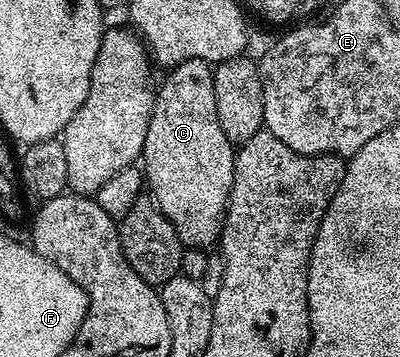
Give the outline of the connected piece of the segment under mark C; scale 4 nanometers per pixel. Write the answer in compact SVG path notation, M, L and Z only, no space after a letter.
M187 60L176 65L167 73L168 76L164 80L164 85L159 85L158 91L154 96L152 106L152 117L150 118L150 126L146 130L146 142L142 153L142 171L146 181L147 191L150 193L151 199L156 201L156 206L162 210L162 214L170 222L170 226L174 226L174 230L178 234L178 238L184 243L185 249L198 248L208 250L213 247L220 239L220 231L224 229L224 215L228 209L228 199L230 198L230 190L234 182L234 162L236 161L236 153L234 145L226 138L226 134L222 134L222 126L218 126L218 114L214 106L214 68L213 65L207 64L204 60Z

